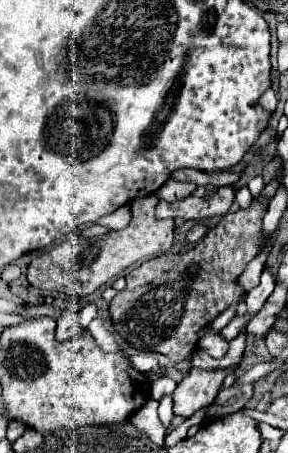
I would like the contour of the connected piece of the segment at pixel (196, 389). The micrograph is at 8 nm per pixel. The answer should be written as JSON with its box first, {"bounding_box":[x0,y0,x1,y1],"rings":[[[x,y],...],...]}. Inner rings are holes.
{"bounding_box":[172,368,234,418],"rings":[[[192,368],[190,374],[176,386],[176,390],[172,392],[172,412],[174,416],[182,416],[182,418],[190,418],[196,410],[210,406],[212,400],[216,398],[224,376],[228,372],[234,372],[234,368],[228,370],[198,370]]]}

